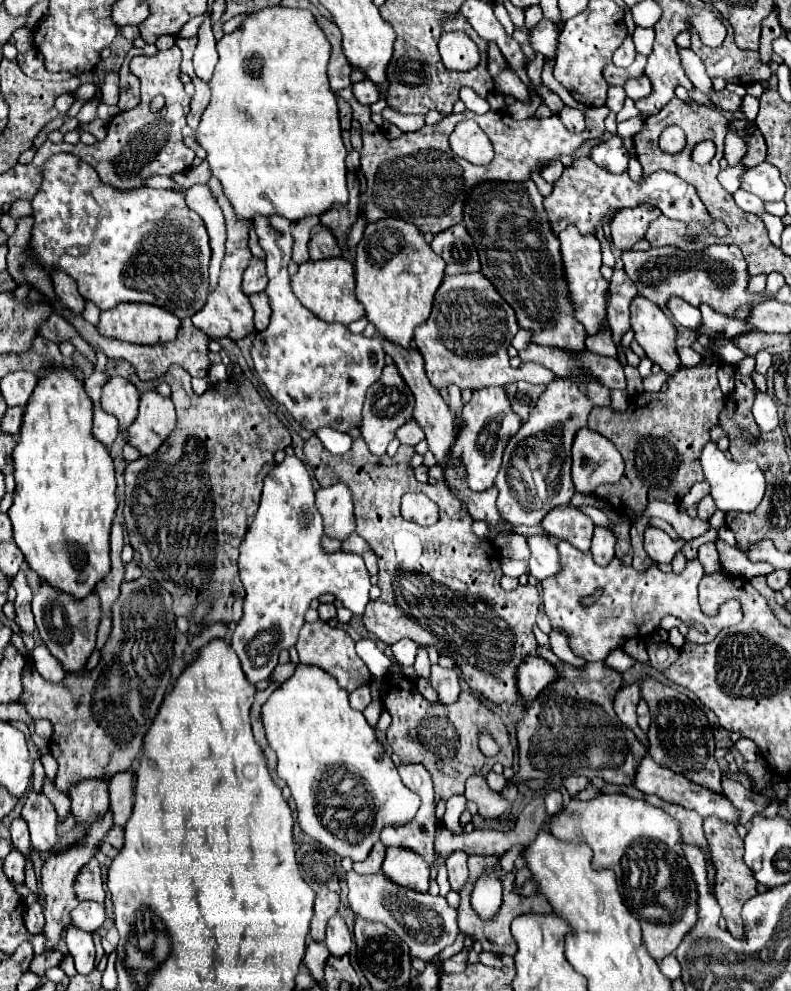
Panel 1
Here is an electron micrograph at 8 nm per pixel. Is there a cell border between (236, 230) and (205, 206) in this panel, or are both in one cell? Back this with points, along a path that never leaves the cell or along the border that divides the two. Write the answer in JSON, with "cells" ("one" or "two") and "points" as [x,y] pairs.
{"cells":"two","points":[[207,184],[226,219],[225,256],[221,263],[221,276],[219,277],[217,288],[210,293]]}

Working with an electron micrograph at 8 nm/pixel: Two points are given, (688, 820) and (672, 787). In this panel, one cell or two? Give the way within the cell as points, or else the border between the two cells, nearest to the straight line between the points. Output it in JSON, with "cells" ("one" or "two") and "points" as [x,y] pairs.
{"cells":"two","points":[[646,794],[659,796],[666,802],[676,803],[678,806],[686,807],[687,809],[696,811],[702,818],[704,818]]}

